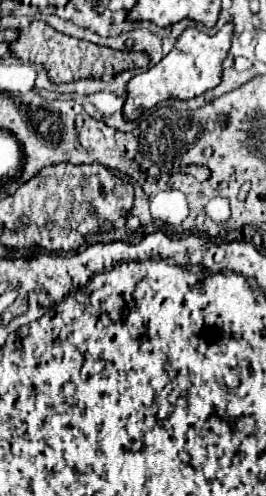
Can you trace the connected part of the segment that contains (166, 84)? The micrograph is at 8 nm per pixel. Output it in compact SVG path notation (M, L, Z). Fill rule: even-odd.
M224 24L214 36L202 34L196 28L186 28L176 40L174 48L150 70L136 74L126 84L126 102L122 108L124 120L136 120L144 110L156 106L162 100L190 100L204 94L220 84L222 62L230 50L232 42L232 24Z

